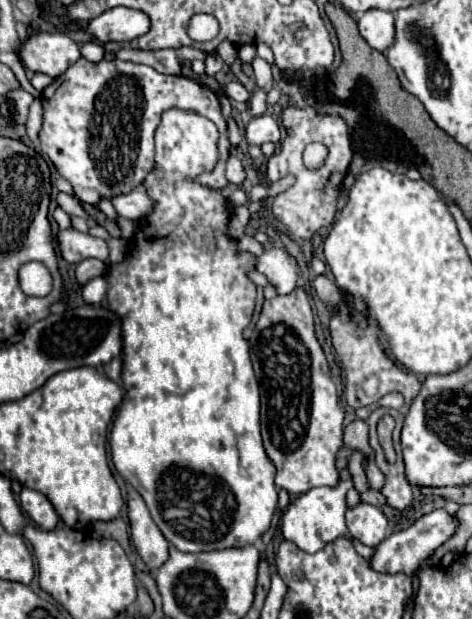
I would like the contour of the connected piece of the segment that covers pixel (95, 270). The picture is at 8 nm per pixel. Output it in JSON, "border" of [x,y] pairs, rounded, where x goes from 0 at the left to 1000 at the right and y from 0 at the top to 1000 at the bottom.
{"border":[[[176,418],[163,435],[159,435],[159,444],[163,444],[163,454],[172,460],[180,460],[189,451],[197,447],[210,447],[210,444],[222,444],[227,441],[227,428],[210,418]]]}

